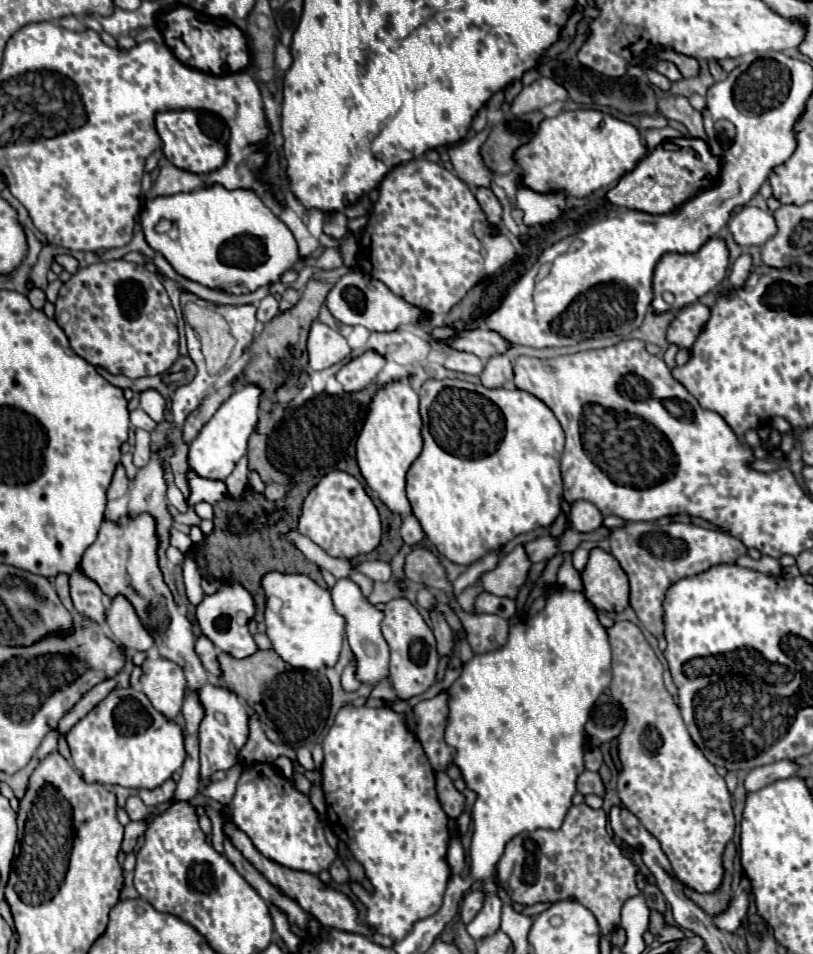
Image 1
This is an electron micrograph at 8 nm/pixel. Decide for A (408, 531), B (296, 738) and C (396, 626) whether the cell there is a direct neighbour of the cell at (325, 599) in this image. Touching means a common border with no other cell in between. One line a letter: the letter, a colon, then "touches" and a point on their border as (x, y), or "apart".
A: apart
B: touches (293, 666)
C: apart

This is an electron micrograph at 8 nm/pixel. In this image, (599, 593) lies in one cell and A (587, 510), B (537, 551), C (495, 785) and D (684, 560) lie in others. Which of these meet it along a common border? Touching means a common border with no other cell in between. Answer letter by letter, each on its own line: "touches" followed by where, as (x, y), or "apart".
A: apart
B: apart
C: touches (588, 601)
D: touches (625, 573)

